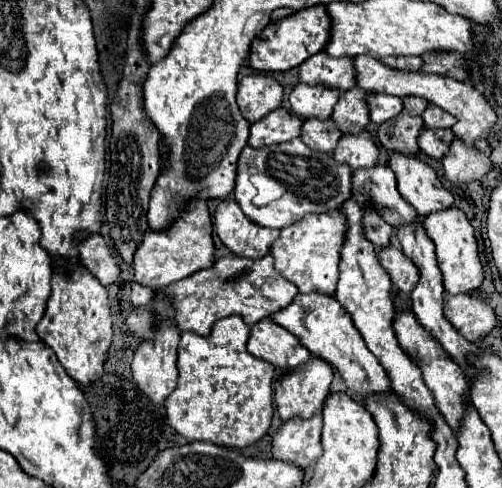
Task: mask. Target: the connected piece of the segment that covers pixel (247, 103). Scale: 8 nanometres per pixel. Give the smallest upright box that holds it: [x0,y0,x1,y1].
[238,75,282,123]

